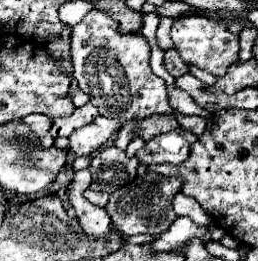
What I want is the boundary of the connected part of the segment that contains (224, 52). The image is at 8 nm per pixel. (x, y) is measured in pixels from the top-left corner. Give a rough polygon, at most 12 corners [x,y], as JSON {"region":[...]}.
{"region":[[208,16],[178,18],[172,42],[188,66],[224,76],[238,36]]}

